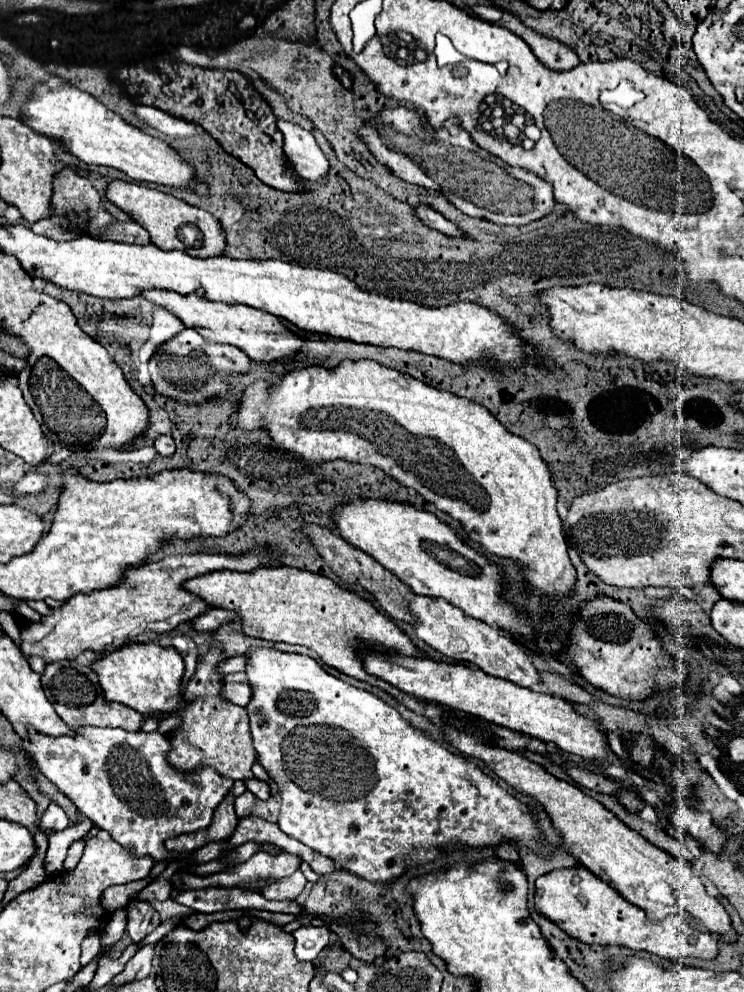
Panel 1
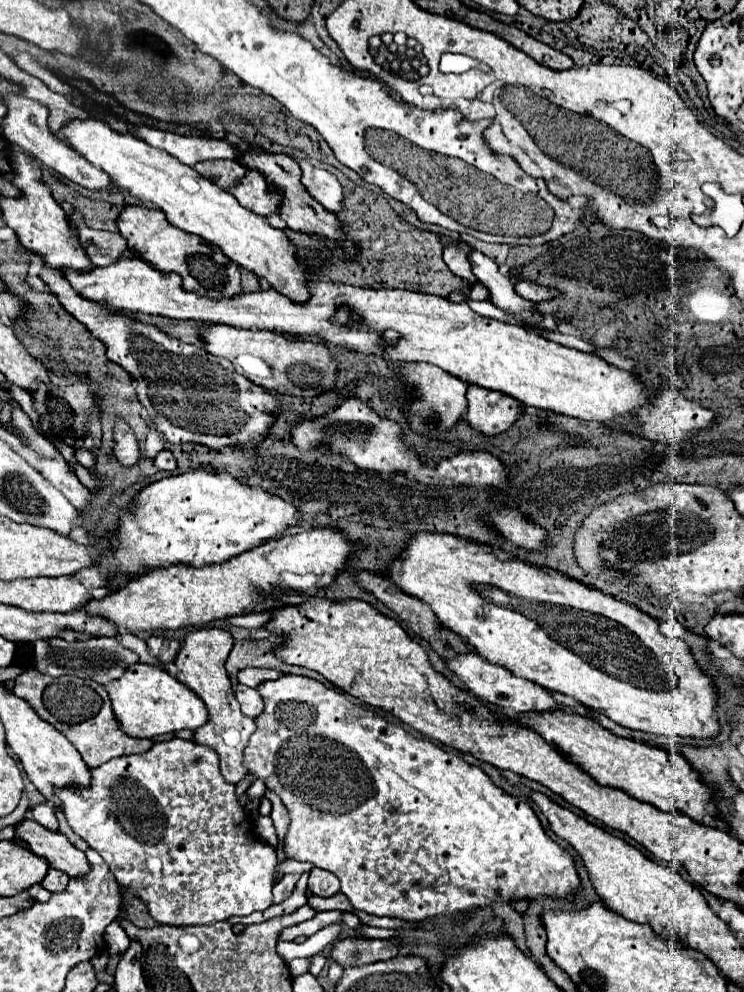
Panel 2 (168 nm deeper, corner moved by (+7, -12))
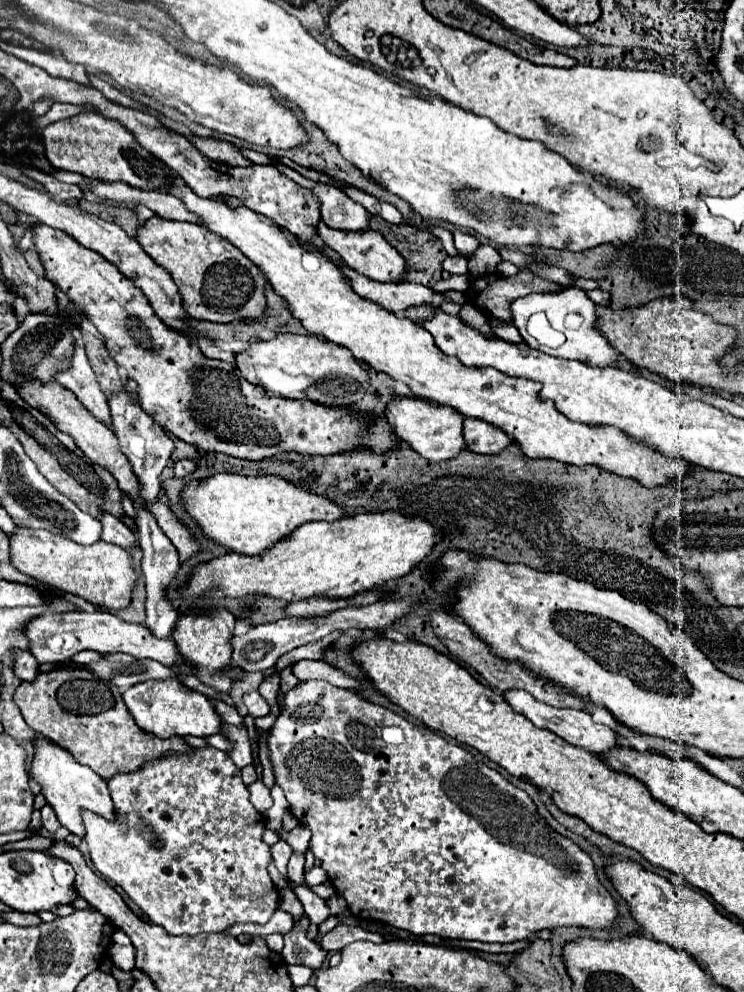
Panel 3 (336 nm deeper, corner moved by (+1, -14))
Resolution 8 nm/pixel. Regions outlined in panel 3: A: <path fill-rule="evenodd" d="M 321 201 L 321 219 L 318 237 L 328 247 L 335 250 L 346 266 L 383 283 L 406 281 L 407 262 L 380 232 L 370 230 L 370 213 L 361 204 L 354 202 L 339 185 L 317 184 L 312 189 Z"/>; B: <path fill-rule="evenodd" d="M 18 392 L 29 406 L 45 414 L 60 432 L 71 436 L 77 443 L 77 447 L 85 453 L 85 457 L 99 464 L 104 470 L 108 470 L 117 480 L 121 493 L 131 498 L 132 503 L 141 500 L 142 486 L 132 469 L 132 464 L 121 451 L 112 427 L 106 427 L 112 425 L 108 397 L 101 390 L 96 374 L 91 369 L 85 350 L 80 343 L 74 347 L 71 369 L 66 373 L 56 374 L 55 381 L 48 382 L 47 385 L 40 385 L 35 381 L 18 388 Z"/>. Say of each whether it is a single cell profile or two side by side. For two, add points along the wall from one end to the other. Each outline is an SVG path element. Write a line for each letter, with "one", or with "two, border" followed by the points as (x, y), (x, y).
A: two, border (321, 221), (331, 228), (348, 232), (364, 232), (367, 229), (369, 230)
B: two, border (54, 381), (66, 387), (99, 421), (106, 425)

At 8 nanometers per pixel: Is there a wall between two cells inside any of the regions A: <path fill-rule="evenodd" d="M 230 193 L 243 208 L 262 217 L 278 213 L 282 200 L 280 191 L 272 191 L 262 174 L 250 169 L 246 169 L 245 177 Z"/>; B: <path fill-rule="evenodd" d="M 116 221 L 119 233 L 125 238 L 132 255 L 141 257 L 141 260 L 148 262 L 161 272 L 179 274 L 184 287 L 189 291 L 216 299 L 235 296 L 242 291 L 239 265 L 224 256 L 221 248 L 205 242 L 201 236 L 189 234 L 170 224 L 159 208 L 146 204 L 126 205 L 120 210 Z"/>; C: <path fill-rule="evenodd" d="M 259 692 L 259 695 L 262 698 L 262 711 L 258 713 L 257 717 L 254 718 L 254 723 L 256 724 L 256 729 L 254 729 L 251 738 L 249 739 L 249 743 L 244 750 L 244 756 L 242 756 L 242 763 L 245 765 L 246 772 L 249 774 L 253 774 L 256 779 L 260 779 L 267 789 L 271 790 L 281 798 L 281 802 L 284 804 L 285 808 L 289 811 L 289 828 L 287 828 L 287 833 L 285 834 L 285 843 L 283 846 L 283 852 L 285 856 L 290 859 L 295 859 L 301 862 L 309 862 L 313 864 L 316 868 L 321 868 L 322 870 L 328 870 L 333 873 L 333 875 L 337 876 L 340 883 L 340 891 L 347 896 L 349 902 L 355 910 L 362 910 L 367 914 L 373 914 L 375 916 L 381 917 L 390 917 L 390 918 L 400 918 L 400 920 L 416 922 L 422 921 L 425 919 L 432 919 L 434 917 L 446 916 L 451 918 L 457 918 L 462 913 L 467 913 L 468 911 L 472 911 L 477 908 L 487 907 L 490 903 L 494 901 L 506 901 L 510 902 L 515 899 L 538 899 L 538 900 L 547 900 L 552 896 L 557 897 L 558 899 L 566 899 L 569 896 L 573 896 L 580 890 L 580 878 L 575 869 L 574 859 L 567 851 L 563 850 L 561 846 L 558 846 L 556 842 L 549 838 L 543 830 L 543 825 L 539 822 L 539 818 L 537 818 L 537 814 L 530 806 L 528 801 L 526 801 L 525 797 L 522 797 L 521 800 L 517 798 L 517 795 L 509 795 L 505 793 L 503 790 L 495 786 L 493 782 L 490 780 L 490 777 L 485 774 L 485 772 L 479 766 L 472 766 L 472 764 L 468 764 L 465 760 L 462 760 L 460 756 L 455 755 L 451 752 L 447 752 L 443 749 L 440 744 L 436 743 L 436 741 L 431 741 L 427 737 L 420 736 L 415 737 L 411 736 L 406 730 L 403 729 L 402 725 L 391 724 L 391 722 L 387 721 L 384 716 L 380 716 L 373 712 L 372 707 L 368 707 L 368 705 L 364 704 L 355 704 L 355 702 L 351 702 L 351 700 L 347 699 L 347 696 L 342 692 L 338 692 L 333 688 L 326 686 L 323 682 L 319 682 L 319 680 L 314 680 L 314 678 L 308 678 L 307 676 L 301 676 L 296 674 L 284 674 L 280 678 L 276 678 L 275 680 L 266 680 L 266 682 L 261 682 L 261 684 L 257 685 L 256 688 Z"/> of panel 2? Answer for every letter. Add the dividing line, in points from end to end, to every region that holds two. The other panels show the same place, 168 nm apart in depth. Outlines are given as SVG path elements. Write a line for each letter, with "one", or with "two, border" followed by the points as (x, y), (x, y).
A: one
B: one
C: one

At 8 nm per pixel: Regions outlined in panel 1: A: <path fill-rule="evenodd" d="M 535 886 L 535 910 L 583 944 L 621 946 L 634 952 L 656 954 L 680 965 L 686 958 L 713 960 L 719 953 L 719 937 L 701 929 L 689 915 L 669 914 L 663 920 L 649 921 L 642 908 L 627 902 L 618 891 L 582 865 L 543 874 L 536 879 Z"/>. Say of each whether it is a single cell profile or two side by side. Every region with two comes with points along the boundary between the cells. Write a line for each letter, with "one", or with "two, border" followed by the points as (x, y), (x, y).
A: one

